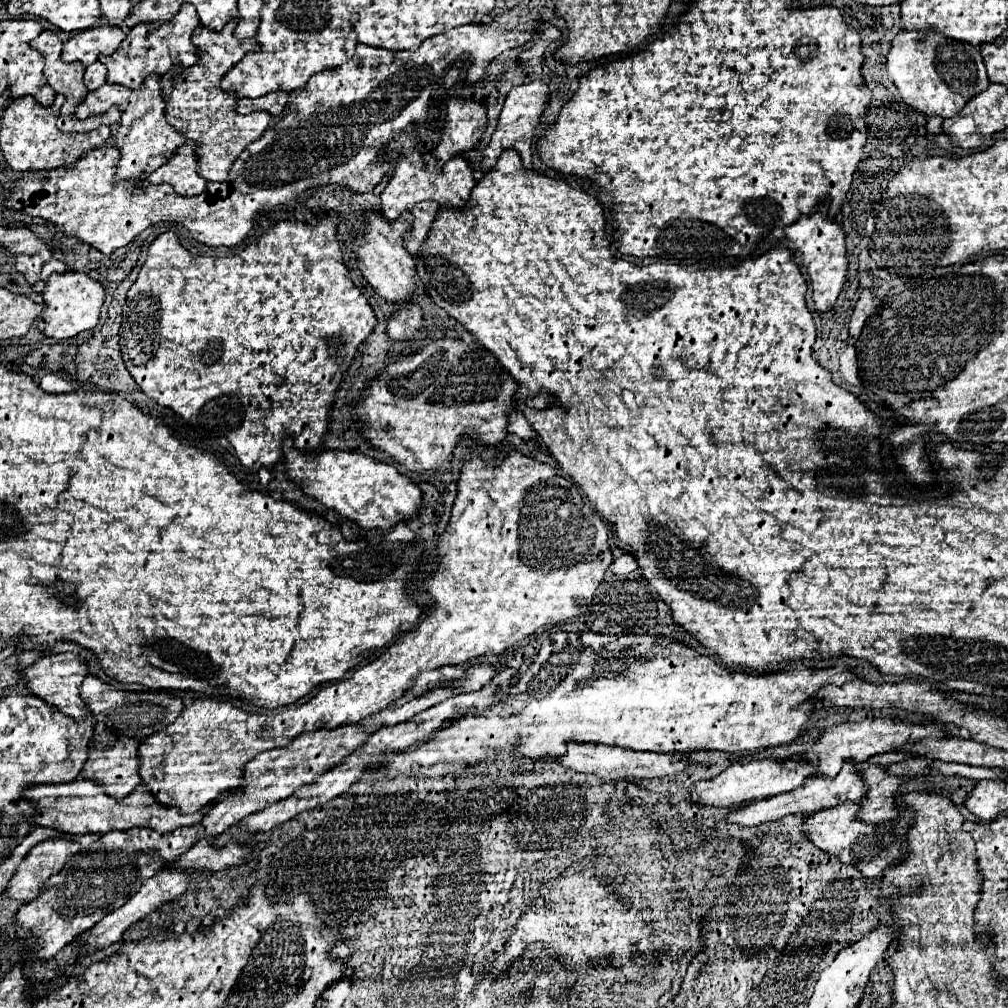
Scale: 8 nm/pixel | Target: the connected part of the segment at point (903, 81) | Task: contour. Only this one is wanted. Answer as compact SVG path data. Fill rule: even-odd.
M900 31L894 37L892 49L888 53L888 73L894 79L904 103L920 111L922 115L938 115L942 119L958 115L966 103L978 93L986 91L990 85L980 47L966 45L960 41L950 41L940 33L928 33L924 41L916 39L914 31Z

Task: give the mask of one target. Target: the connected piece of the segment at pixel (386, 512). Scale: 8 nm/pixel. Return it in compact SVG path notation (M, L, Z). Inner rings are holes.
M290 439L282 441L284 465L288 477L302 487L308 497L322 501L326 507L336 509L340 515L350 517L360 527L388 529L400 521L414 517L420 509L422 493L408 477L400 475L392 465L378 463L368 455L348 453L338 449L324 449L320 453L302 453Z

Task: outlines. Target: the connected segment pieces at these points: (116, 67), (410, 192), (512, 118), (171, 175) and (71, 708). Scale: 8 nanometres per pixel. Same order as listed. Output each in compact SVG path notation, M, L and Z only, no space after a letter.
M184 5L180 9L178 17L174 17L174 21L170 21L170 23L136 25L134 29L130 29L130 33L126 35L126 39L122 41L122 45L116 53L100 57L100 61L108 69L106 83L138 89L148 75L154 75L154 73L164 75L166 71L172 69L172 65L178 65L180 69L192 67L196 63L196 49L190 41L190 35L198 25L200 25L198 13L192 5Z
M416 133L398 135L394 141L390 141L390 145L386 145L386 149L396 151L400 155L400 159L396 159L392 177L380 195L382 197L380 207L386 219L394 221L396 217L402 215L404 209L412 209L416 203L428 201L428 199L438 201L440 205L452 205L456 209L462 209L466 205L476 181L472 177L470 165L462 157L452 157L442 169L436 167L436 161L428 159L430 155L422 155L422 145Z
M532 81L526 85L518 85L514 87L504 101L504 107L500 111L498 117L498 127L492 133L492 139L488 143L488 147L482 153L482 167L490 169L494 167L494 163L498 161L500 153L504 149L516 149L522 155L522 161L526 165L526 169L532 169L532 139L534 139L534 129L536 125L540 125L540 119L544 115L546 109L546 101L548 101L548 85L540 83L540 81Z
M182 145L162 167L158 167L154 173L150 173L148 181L154 185L168 183L174 187L178 195L192 197L206 191L206 181L196 171L196 157L192 151L192 145Z
M58 653L58 655L46 655L40 657L34 665L30 665L24 671L24 679L26 679L26 687L38 695L40 699L44 699L50 707L56 707L58 711L62 711L64 715L72 717L74 721L82 721L86 715L86 705L82 703L82 697L78 693L82 679L88 675L86 663L76 657L74 653Z

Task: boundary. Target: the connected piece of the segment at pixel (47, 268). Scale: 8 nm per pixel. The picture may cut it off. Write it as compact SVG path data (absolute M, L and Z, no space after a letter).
M50 259L50 261L44 263L40 277L42 277L42 281L46 281L52 273L62 273L62 271L66 271L66 265L62 261L58 261L58 259Z

